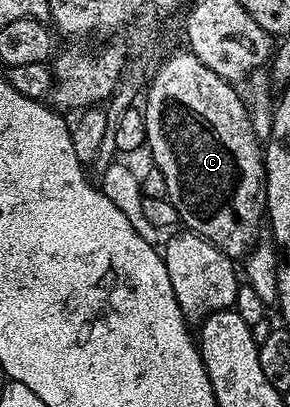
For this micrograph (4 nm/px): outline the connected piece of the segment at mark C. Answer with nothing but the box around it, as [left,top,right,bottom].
[144,51,268,259]

